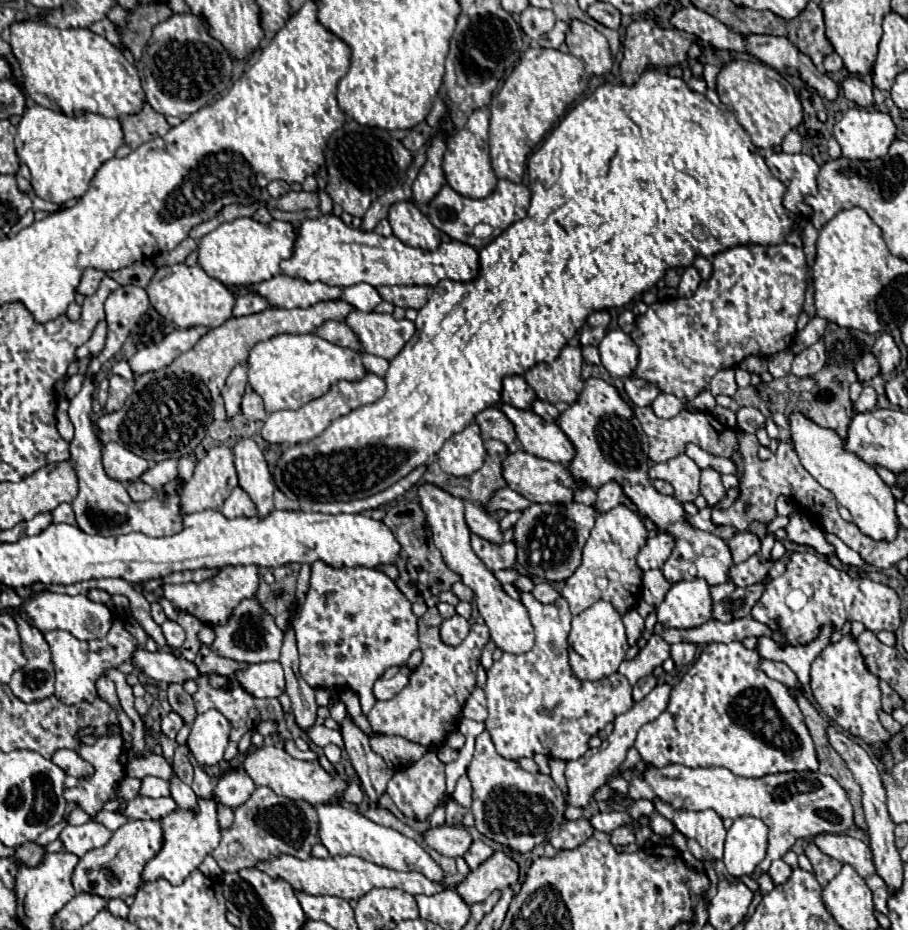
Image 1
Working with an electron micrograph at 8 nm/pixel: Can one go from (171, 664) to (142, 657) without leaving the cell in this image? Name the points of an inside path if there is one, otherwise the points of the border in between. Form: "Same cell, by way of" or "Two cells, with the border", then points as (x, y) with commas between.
Same cell, by way of (165, 661)

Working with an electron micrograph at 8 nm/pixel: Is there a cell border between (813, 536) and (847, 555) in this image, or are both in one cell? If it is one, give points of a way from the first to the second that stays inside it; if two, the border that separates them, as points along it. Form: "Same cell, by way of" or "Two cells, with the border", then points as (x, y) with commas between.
Two cells, with the border (824, 531), (824, 534), (826, 535), (828, 542), (831, 542), (832, 546), (835, 546), (836, 556)

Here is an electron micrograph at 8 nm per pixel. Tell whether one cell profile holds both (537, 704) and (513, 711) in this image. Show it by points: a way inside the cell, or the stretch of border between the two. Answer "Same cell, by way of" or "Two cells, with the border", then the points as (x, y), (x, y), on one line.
Same cell, by way of (525, 706)

